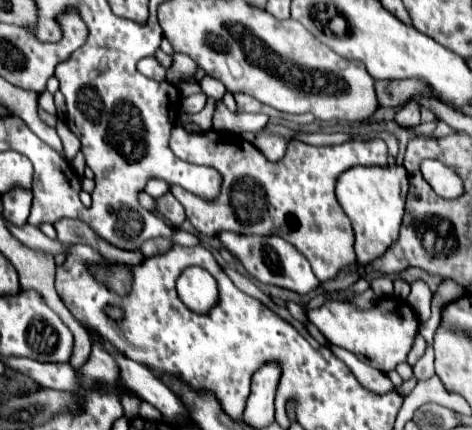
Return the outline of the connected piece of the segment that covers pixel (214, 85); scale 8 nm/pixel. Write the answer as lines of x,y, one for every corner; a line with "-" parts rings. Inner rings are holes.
205,75
199,81
199,85
206,96
213,97
216,100
221,100
226,92
226,88
222,82
209,75

